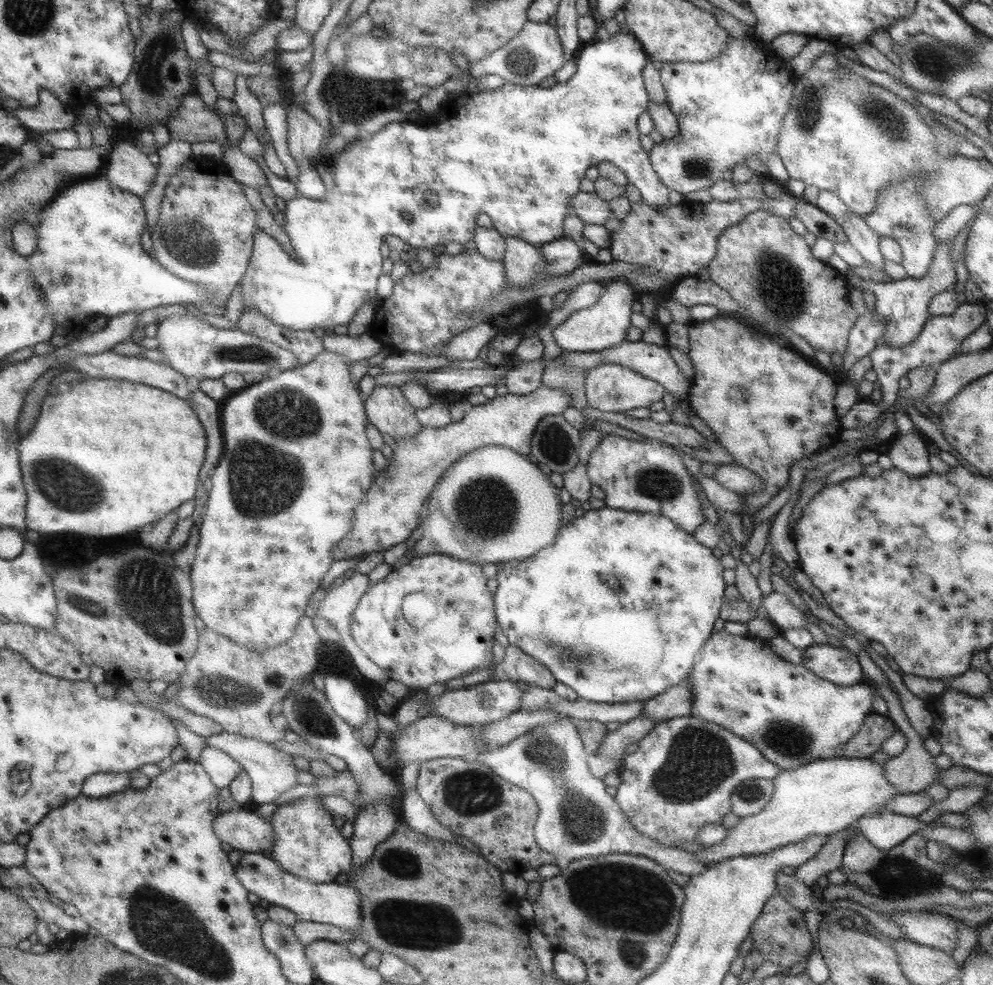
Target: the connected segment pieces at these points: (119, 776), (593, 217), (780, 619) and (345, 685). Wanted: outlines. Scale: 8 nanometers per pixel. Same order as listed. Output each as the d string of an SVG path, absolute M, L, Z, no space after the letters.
M97 772L82 783L81 794L92 798L108 796L128 790L132 784L131 772Z
M580 191L571 200L571 210L585 224L604 225L613 216L609 201L600 198L596 193Z
M772 591L763 597L763 606L768 613L768 618L781 631L789 628L805 628L806 616L796 608L786 594Z
M327 674L325 693L334 712L359 732L368 720L368 702L360 687L348 677Z

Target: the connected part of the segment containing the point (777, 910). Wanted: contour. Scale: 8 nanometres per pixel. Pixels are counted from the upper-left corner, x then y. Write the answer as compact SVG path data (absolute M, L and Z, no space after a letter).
M772 895L764 904L764 910L751 926L754 938L752 950L758 950L765 962L790 968L800 962L806 962L814 950L814 940L806 927L804 912L792 906L780 895Z

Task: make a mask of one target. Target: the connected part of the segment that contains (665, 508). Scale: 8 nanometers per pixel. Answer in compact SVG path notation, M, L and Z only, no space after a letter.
M604 434L591 452L586 472L592 484L605 492L605 503L613 509L662 515L693 534L706 522L698 492L675 446L658 439L632 440Z

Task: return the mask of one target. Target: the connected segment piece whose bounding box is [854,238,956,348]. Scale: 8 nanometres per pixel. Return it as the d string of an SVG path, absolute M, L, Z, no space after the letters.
M949 238L939 241L930 270L922 279L910 280L904 278L899 281L892 280L884 283L863 279L854 286L854 288L860 288L860 290L870 290L876 297L875 312L887 318L883 337L888 347L895 348L912 343L912 340L922 333L924 323L928 320L932 297L941 292L946 292L956 283L956 271L954 271L949 257L949 249L953 240L954 238Z

